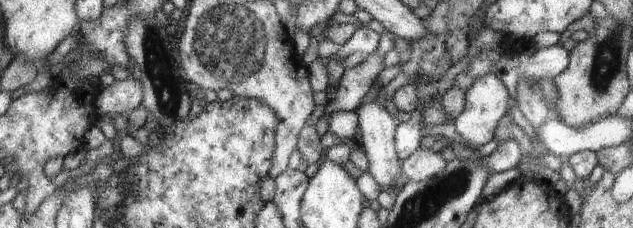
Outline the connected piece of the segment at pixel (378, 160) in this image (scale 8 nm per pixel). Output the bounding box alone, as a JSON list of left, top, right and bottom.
[355,90,401,190]

